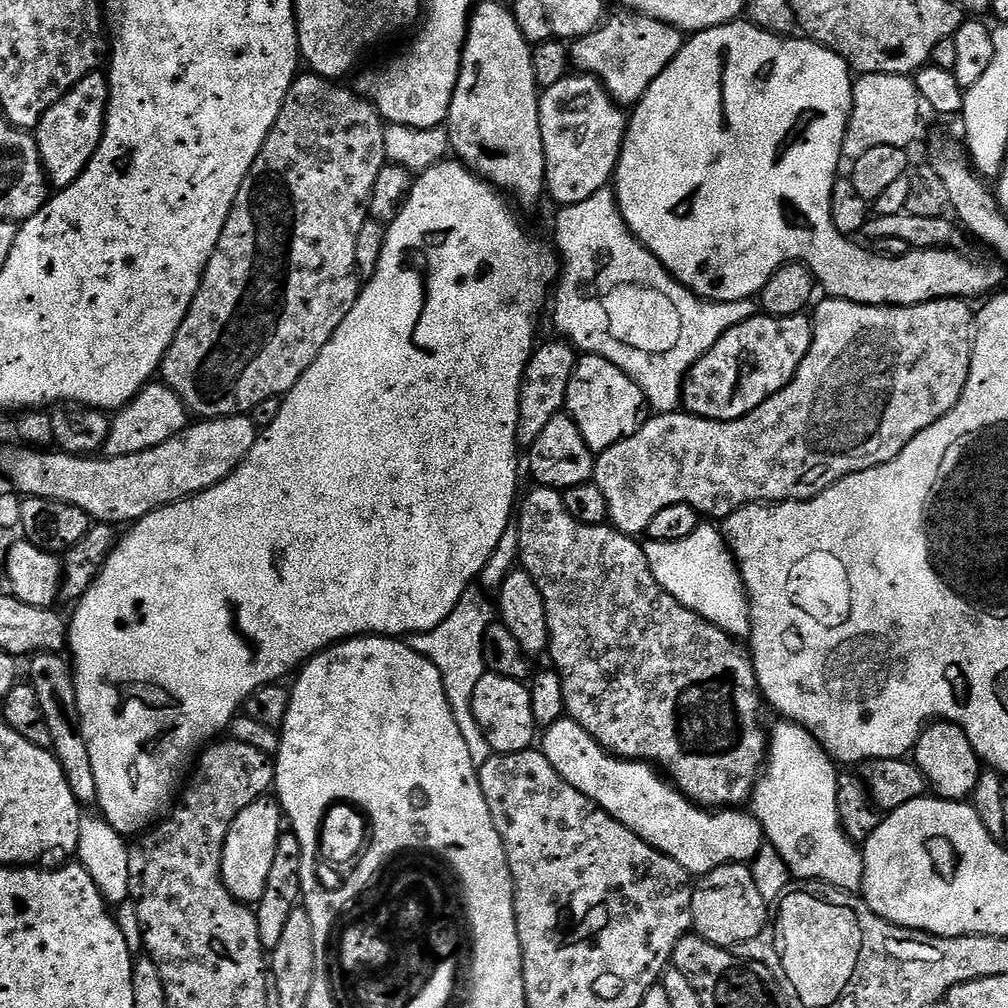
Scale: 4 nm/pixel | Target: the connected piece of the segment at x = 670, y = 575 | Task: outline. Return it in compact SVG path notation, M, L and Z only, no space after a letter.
M708 522L701 523L694 534L690 534L690 538L682 538L682 542L648 542L643 545L643 550L662 590L729 636L747 637L752 627L752 616L748 612L748 593L744 591L744 580L721 529L711 526L716 527Z

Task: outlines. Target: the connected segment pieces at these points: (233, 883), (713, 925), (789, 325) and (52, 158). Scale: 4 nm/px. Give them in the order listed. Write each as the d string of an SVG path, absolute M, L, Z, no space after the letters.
M275 799L255 800L246 810L234 818L230 834L226 834L222 854L222 878L226 890L242 904L255 905L266 890L266 878L270 878L270 865L274 862L274 850L282 835L282 809Z
M747 863L718 866L695 881L692 889L692 927L695 935L719 948L735 949L735 944L748 944L760 939L770 923L770 904L763 900Z
M757 314L746 322L726 330L714 346L689 370L684 378L682 408L689 416L701 416L707 420L737 420L753 412L766 398L778 394L794 378L798 366L802 366L802 358L806 358L806 350L810 350L812 341L812 321L807 315L769 316Z
M103 71L92 72L78 82L42 118L34 130L40 161L53 189L68 188L94 158L102 142L104 120L108 117L108 77Z

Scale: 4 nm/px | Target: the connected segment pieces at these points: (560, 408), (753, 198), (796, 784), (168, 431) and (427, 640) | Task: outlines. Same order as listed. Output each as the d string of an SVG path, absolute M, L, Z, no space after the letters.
M556 338L553 344L543 344L541 343L528 359L528 365L520 383L516 442L524 450L531 448L533 442L542 435L542 430L549 424L550 418L559 416L565 411L566 394L578 359L577 349L563 339Z
M741 18L733 20L730 24L723 24L717 28L711 28L705 32L697 32L689 35L685 39L684 45L680 53L674 58L674 62L670 62L670 66L666 66L666 70L662 70L662 74L658 74L658 78L654 78L654 82L650 86L650 90L646 90L644 97L640 99L640 103L631 109L630 119L628 120L628 131L624 133L624 145L620 151L620 161L616 163L616 175L614 177L614 191L616 201L620 207L622 218L626 222L626 226L634 235L643 242L644 248L650 250L650 254L654 254L654 258L658 258L658 262L666 269L666 271L676 279L683 288L688 288L695 296L701 300L711 300L717 304L722 302L738 302L739 300L751 300L759 297L760 291L766 286L766 282L770 282L770 278L774 273L782 267L783 264L804 264L812 271L812 276L816 280L817 285L821 289L825 288L827 295L833 300L849 300L855 304L869 304L870 306L891 306L901 308L902 306L914 306L915 304L925 304L927 300L946 300L949 298L973 298L972 296L987 297L989 294L995 293L1001 287L1000 284L1004 280L1005 265L999 262L992 262L992 265L983 264L980 260L971 260L968 256L959 256L961 253L956 250L947 248L925 248L923 250L910 250L904 256L881 256L875 250L867 252L864 248L856 245L855 239L843 236L838 230L838 226L834 226L834 218L830 214L830 198L832 191L838 179L840 164L842 165L842 157L844 155L844 139L846 138L846 130L848 129L848 119L852 113L852 85L854 83L853 73L850 71L848 63L842 59L837 52L824 48L821 44L817 44L815 40L807 38L799 38L800 40L792 40L787 35L776 35L773 32L767 32L760 29L759 26L749 23L747 19Z
M779 723L770 728L766 767L750 801L751 811L763 828L763 839L781 855L793 877L804 882L831 884L833 888L855 893L864 883L864 858L861 849L840 829L837 765L801 724Z
M150 382L125 408L117 411L111 421L110 434L102 449L103 455L129 456L150 450L154 446L162 446L162 442L177 436L183 428L188 427L190 413L185 408L184 401L167 384Z
M473 586L462 594L458 606L454 606L451 614L432 632L422 632L411 637L412 648L438 666L438 674L442 674L442 682L446 690L446 698L450 702L450 710L454 710L454 718L458 722L458 730L462 730L462 738L466 738L466 747L470 749L470 758L474 758L477 766L482 765L494 754L472 709L472 695L478 686L478 678L486 671L484 667L484 651L482 642L486 630L494 622L494 604L488 601L489 593L483 587Z

